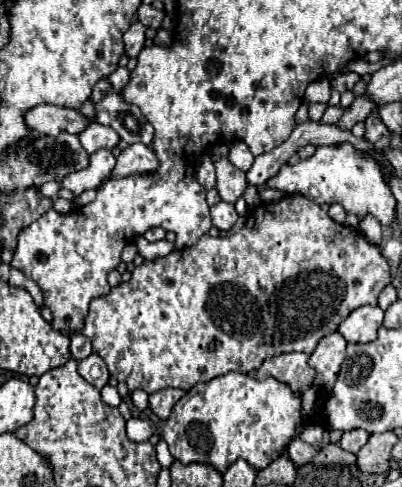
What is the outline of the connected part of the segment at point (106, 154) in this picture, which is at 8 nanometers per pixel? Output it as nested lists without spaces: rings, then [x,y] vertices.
[[[98,149],[88,157],[88,167],[82,171],[68,173],[62,181],[50,181],[40,187],[44,197],[58,197],[60,189],[70,189],[74,195],[80,195],[86,189],[98,189],[112,173],[116,165],[116,157],[110,149]]]

